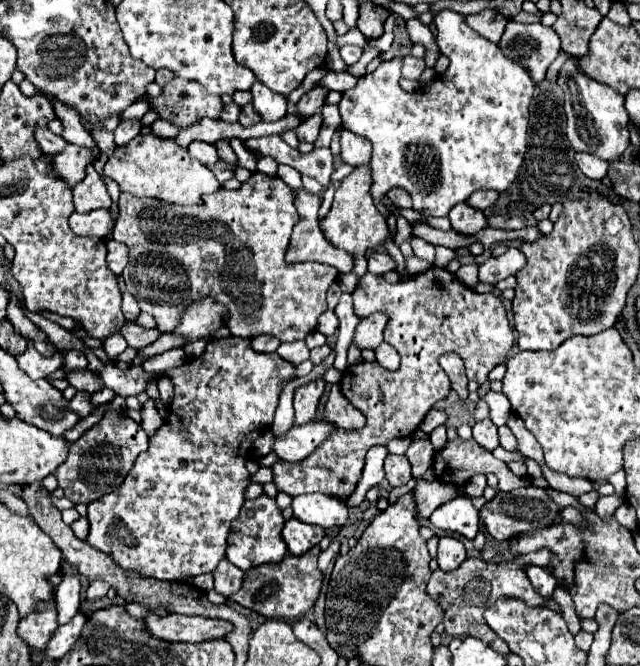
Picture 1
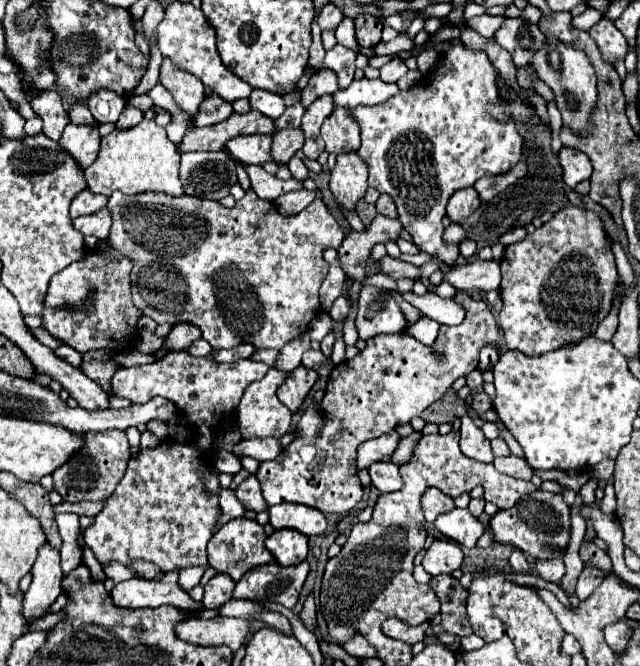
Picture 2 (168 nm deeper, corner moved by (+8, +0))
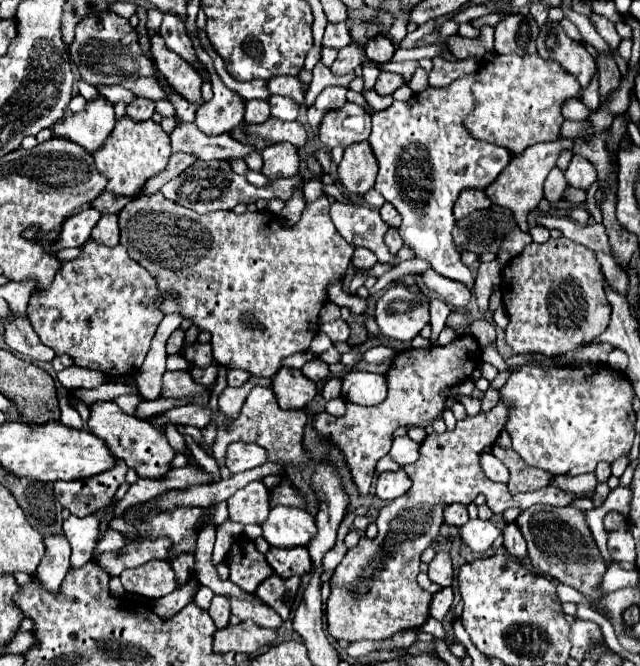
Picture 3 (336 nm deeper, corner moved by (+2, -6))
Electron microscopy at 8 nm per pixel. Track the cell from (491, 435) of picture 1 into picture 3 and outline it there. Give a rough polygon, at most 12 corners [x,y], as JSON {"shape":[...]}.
{"shape":[[480,454],[480,466],[494,482],[508,482],[506,466],[492,454]]}

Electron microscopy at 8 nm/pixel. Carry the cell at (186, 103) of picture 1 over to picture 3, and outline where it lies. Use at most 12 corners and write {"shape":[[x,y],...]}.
{"shape":[[160,34],[152,36],[158,70],[178,94],[202,104],[202,76]]}

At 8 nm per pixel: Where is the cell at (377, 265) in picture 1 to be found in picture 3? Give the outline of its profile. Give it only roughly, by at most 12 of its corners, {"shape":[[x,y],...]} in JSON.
{"shape":[[434,270],[422,272],[430,292],[452,308],[462,310],[470,290],[458,280]]}

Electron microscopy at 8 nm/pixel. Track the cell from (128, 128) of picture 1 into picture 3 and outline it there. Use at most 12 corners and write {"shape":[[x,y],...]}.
{"shape":[[146,98],[126,106],[132,120],[150,120],[154,102]]}

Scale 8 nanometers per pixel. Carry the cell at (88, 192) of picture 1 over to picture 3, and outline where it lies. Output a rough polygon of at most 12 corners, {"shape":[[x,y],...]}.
{"shape":[[84,208],[62,226],[60,250],[84,244],[102,212]]}

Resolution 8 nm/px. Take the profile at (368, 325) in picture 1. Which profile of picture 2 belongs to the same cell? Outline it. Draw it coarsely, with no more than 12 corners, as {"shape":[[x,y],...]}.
{"shape":[[364,286],[356,328],[362,340],[408,326],[388,290]]}

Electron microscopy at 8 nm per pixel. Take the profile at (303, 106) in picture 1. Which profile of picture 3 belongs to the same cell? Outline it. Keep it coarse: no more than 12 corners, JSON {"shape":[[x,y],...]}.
{"shape":[[352,42],[338,52],[330,70],[336,76],[354,72],[362,46]]}

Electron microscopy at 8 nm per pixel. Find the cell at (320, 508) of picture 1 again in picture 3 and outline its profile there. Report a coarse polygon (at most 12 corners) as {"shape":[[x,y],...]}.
{"shape":[[276,506],[262,524],[270,546],[306,546],[318,532],[302,508]]}

